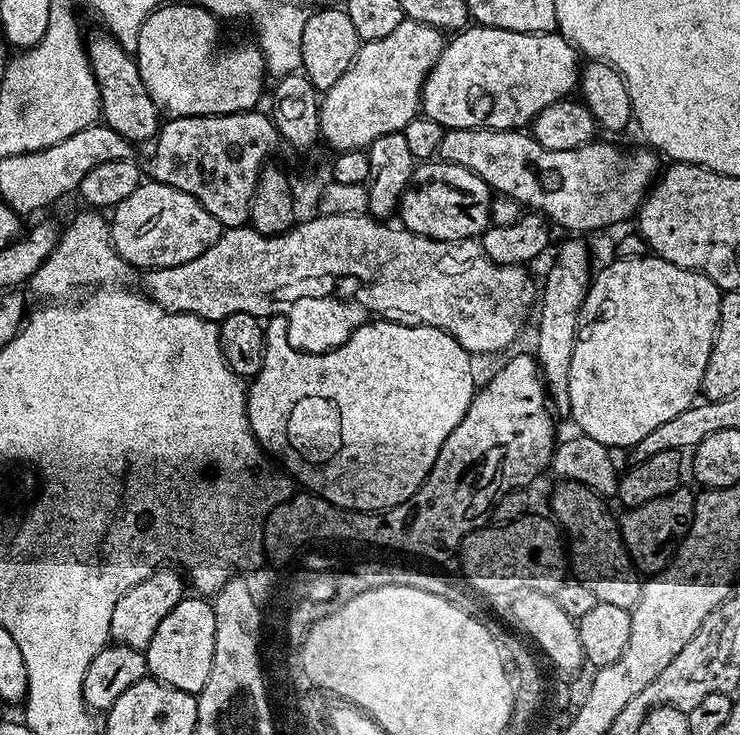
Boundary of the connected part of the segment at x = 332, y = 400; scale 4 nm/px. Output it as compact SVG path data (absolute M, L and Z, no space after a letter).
M273 316L267 321L264 337L266 338L266 358L262 362L262 370L251 377L248 390L248 428L256 436L261 448L273 461L282 465L283 471L291 476L297 485L305 484L311 495L341 510L352 514L365 512L383 512L386 508L396 508L415 494L430 474L438 454L442 450L442 442L450 438L454 426L466 418L466 410L470 410L470 402L478 391L478 380L472 373L473 353L467 352L458 341L446 330L438 330L434 326L415 322L397 322L392 318L372 318L369 324L353 327L349 340L344 345L331 349L326 353L306 353L292 349L287 341L287 322L282 316Z

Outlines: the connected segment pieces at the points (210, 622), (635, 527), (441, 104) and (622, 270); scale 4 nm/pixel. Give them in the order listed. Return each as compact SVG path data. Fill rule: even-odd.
M185 598L158 622L154 638L150 638L146 649L148 671L151 679L177 688L183 692L199 694L210 678L210 666L214 662L214 610L205 600Z
M687 486L674 489L654 502L646 502L637 508L629 508L619 517L620 536L630 554L637 572L641 574L659 574L672 563L673 553L684 542L688 528L692 524L692 515L696 505L696 496Z
M469 26L445 43L438 62L430 70L420 95L423 115L450 128L493 128L520 130L546 106L571 97L582 75L582 60L572 43L556 32L511 32L497 28Z
M645 254L643 256L630 256L616 258L613 264L608 264L604 269L597 271L592 278L592 284L584 299L584 305L578 318L578 330L574 342L574 355L570 357L570 406L568 412L577 424L579 431L585 436L594 438L594 442L602 442L610 450L624 448L631 450L646 434L658 426L670 422L682 410L693 407L701 395L700 383L706 374L706 362L710 362L710 350L716 337L716 327L720 325L720 297L722 290L710 279L705 272L695 272L682 266L674 266L674 262L666 262L661 256Z

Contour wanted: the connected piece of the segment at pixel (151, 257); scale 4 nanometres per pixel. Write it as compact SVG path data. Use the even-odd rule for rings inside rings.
M142 182L130 194L130 198L122 198L110 212L110 231L112 244L116 253L123 258L124 263L133 269L147 270L162 266L178 266L182 262L190 262L190 258L198 258L221 234L221 226L197 200L190 198L190 194L182 194L182 190L174 190L174 186Z

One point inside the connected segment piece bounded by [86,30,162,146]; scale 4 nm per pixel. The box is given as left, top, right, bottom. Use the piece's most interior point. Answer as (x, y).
(125, 106)

